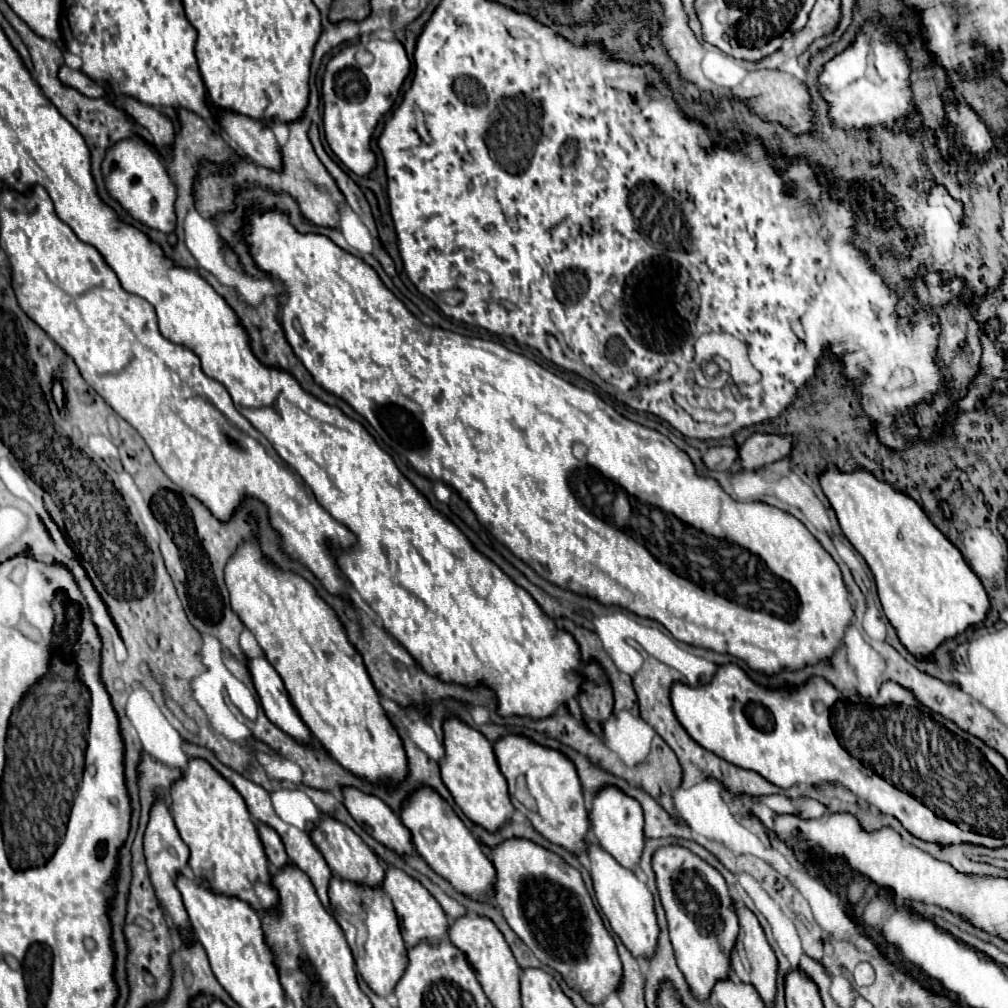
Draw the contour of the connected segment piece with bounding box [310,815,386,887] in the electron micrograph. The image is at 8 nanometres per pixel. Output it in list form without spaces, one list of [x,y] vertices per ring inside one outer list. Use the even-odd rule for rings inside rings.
[[[322,815],[320,825],[312,831],[310,837],[316,843],[316,847],[320,849],[320,853],[324,855],[324,859],[330,865],[334,875],[338,875],[340,879],[352,881],[352,883],[368,885],[368,887],[380,887],[382,885],[382,879],[386,875],[384,865],[380,863],[380,859],[370,851],[370,847],[366,847],[366,843],[348,825],[336,821],[328,815]]]

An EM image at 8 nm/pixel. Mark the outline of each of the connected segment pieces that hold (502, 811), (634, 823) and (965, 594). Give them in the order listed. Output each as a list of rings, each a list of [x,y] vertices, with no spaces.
[[[448,719],[444,725],[444,735],[446,759],[440,765],[444,785],[452,793],[456,805],[472,823],[484,827],[488,833],[494,833],[512,819],[514,805],[510,801],[508,783],[498,767],[492,743],[460,719]]]
[[[606,787],[592,797],[592,805],[594,805],[590,811],[592,837],[622,867],[634,871],[640,863],[642,849],[644,849],[644,815],[642,815],[640,803],[636,799],[630,799],[628,795],[624,795],[616,787]]]
[[[828,465],[818,473],[818,481],[832,509],[836,511],[844,535],[872,569],[884,613],[912,655],[928,657],[930,651],[934,651],[942,641],[964,633],[972,623],[980,623],[986,617],[990,611],[990,601],[980,579],[968,567],[962,553],[932,525],[924,509],[910,495],[894,489],[874,473],[862,469],[842,473],[838,467]]]

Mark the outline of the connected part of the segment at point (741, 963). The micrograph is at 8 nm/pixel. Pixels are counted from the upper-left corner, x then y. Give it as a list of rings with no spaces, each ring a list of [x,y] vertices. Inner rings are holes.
[[[738,909],[738,919],[740,919],[740,935],[738,935],[738,943],[734,947],[734,955],[732,955],[732,969],[742,983],[750,983],[758,991],[760,999],[768,1007],[772,1007],[774,999],[776,999],[778,959],[776,959],[770,943],[766,941],[766,935],[764,935],[756,915],[750,909]]]

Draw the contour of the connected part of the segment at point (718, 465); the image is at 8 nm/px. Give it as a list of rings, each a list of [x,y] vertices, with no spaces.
[[[712,447],[704,453],[704,463],[712,471],[728,471],[738,461],[738,447]]]

